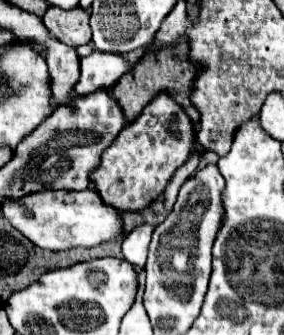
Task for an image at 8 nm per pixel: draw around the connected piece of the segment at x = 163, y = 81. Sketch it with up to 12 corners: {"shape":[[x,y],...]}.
{"shape":[[164,48],[144,56],[124,74],[112,96],[128,122],[160,92],[190,116],[196,74],[188,48]]}

